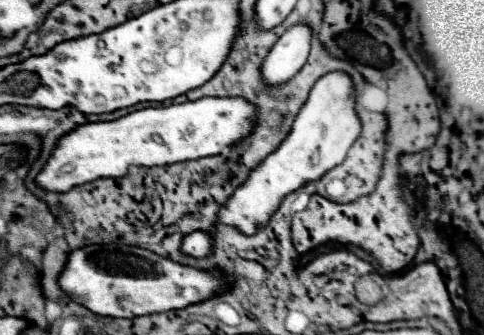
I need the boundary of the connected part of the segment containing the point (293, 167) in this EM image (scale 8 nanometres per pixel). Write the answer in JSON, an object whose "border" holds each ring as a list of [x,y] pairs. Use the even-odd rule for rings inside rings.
{"border":[[[332,71],[332,73],[326,73],[324,77],[320,77],[316,81],[316,85],[312,87],[310,95],[308,95],[308,101],[304,103],[304,107],[300,109],[294,125],[292,125],[292,131],[290,135],[282,141],[280,149],[274,151],[272,155],[268,155],[252,173],[250,177],[246,179],[244,185],[240,185],[234,195],[228,199],[228,203],[220,209],[220,221],[222,223],[228,223],[228,225],[234,225],[236,229],[240,229],[242,233],[246,235],[252,235],[258,227],[264,227],[270,219],[270,215],[278,209],[280,201],[296,191],[298,187],[306,185],[308,181],[314,181],[314,179],[320,179],[326,171],[330,171],[332,167],[340,165],[344,159],[346,159],[346,153],[350,149],[350,145],[358,139],[360,131],[362,131],[362,123],[360,123],[360,117],[356,113],[356,87],[354,87],[354,81],[348,73],[344,71]]]}

